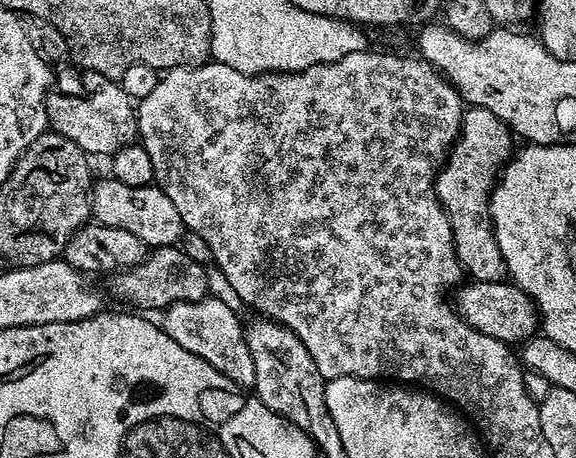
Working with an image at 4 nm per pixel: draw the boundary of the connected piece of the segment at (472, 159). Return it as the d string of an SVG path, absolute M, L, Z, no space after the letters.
M468 107L464 112L464 120L460 126L460 135L452 144L448 158L444 160L443 167L436 173L436 196L448 214L452 226L452 240L456 243L456 256L460 262L463 274L469 280L478 283L498 283L505 278L504 258L498 249L498 241L492 232L492 219L488 216L488 200L492 198L492 189L504 166L513 154L513 132L490 109L481 107Z

